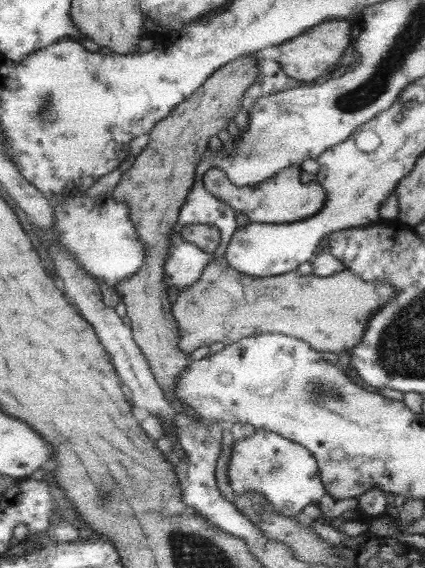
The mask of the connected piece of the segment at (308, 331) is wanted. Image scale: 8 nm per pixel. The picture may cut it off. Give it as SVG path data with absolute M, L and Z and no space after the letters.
M216 256L206 266L202 277L194 285L180 291L177 301L173 304L174 316L181 328L179 348L183 353L190 355L201 346L211 346L213 342L222 342L226 346L245 337L269 333L299 338L319 353L347 353L351 346L360 341L368 318L395 293L390 284L364 281L345 268L328 277L318 277L313 273L299 275L295 271L274 277L253 277L235 270L225 256Z

